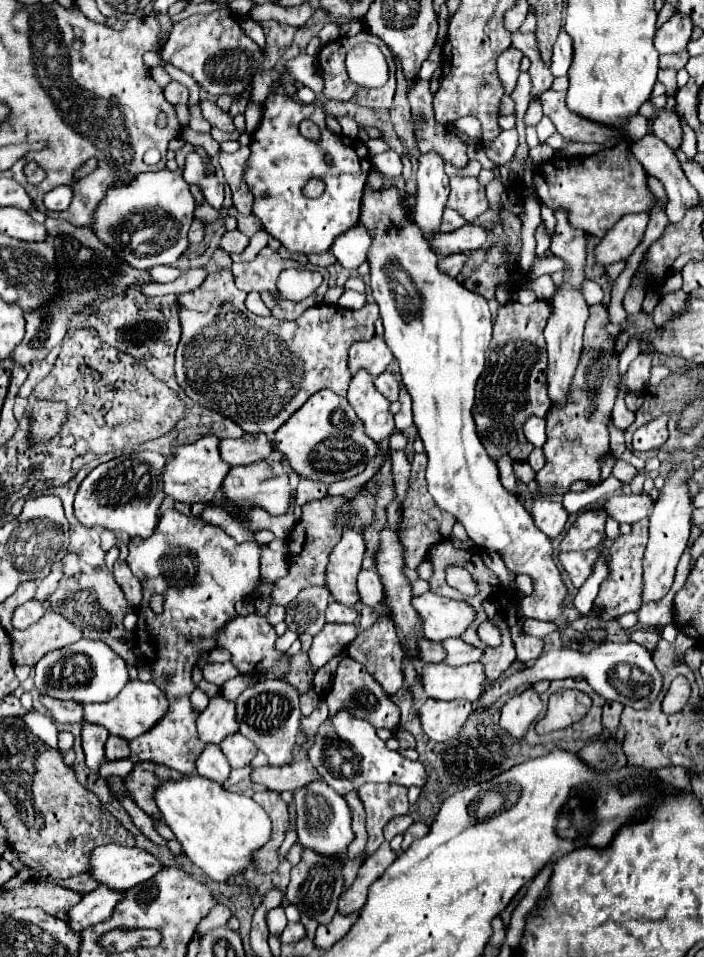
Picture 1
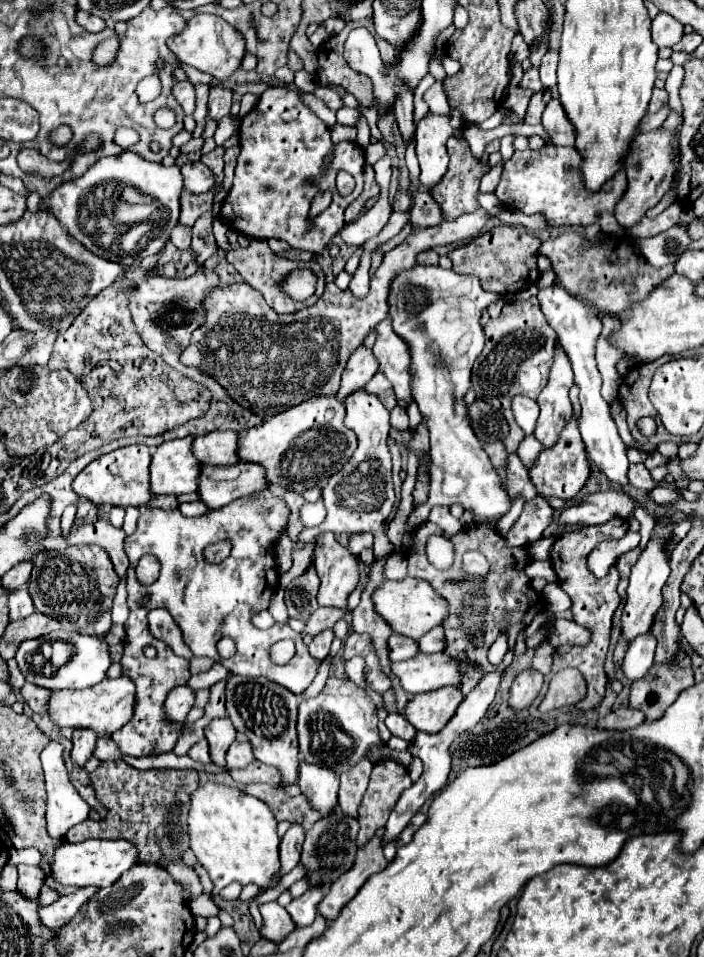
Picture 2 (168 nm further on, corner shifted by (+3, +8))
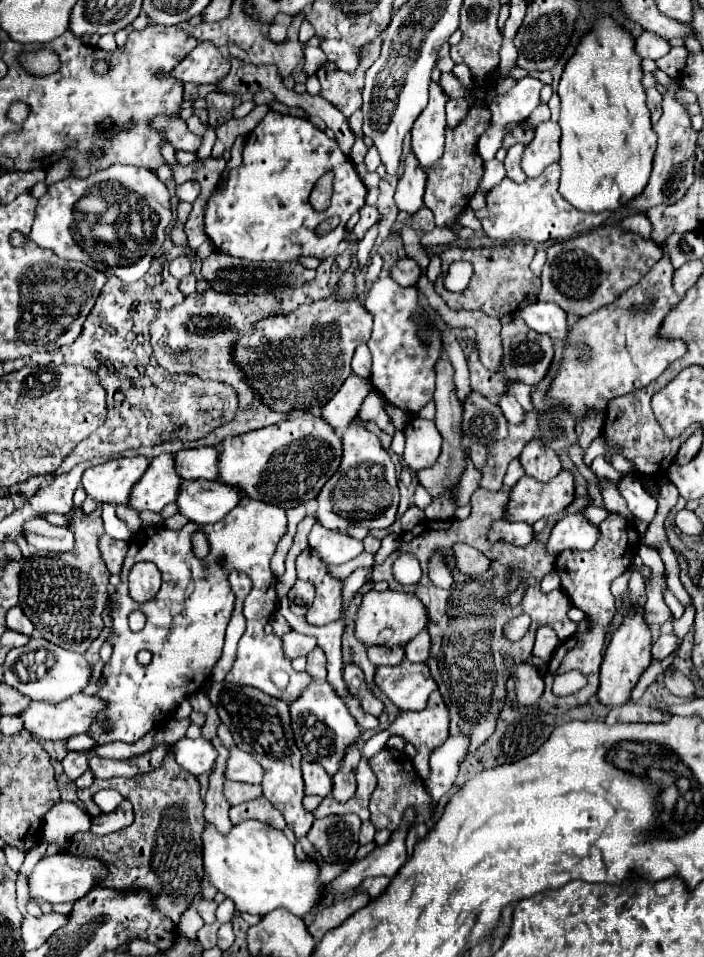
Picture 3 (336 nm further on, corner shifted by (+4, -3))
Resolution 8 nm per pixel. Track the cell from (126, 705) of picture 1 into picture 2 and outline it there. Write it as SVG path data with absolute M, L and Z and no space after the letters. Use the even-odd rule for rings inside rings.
M123 675L117 679L105 679L101 685L81 689L81 691L57 691L53 693L49 701L49 715L59 727L91 727L95 729L101 737L111 735L125 727L129 719L133 717L135 709L135 683Z

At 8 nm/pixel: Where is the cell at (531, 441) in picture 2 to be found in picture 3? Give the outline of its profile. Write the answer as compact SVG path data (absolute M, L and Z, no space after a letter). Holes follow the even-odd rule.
M512 460L510 466L508 466L508 472L506 472L506 476L504 476L504 488L510 490L522 476L524 476L524 470L522 470L520 460Z

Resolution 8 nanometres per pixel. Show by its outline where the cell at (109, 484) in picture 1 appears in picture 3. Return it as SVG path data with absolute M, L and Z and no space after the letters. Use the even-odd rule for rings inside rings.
M130 456L90 466L82 476L84 490L98 502L126 506L132 486L146 472L148 464L150 460L144 456Z

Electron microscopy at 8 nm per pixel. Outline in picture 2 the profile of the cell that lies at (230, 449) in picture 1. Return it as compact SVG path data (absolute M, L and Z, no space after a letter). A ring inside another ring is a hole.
M211 431L195 437L193 455L203 465L235 465L239 463L239 433Z

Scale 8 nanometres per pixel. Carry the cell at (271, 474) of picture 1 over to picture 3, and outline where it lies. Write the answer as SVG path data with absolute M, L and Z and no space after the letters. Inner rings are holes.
M186 480L178 490L178 512L198 526L222 520L242 498L238 488L230 488L218 480Z

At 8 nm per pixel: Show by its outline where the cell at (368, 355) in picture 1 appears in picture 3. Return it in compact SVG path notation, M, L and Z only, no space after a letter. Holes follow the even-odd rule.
M356 374L348 376L340 390L320 408L320 416L324 422L328 422L336 432L342 432L360 410L362 400L370 392L370 382L366 378L360 378Z

